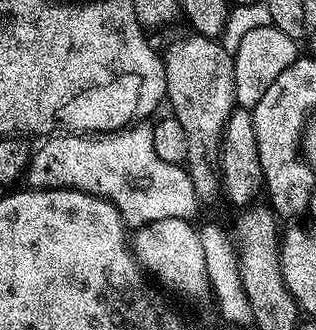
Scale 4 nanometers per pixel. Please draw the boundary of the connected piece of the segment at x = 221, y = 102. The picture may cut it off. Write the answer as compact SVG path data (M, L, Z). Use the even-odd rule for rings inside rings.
M186 33L180 39L175 39L167 47L167 52L162 52L163 68L166 73L166 98L171 99L171 107L174 118L181 121L181 126L185 128L188 137L189 153L187 154L186 168L190 173L191 180L196 187L203 185L215 185L217 181L214 168L214 159L219 150L220 143L223 142L223 126L225 121L235 110L236 77L235 65L232 52L227 51L222 42L207 39L204 35Z

